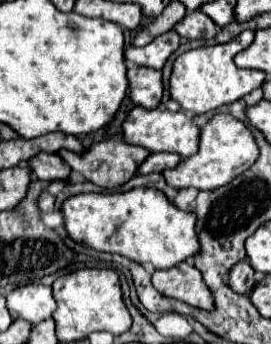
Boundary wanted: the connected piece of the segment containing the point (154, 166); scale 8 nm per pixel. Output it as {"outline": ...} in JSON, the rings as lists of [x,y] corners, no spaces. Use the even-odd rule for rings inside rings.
{"outline":[[[159,152],[159,154],[151,154],[137,170],[137,174],[151,174],[151,172],[163,172],[167,168],[175,168],[183,158],[179,154],[167,154],[167,152]]]}

